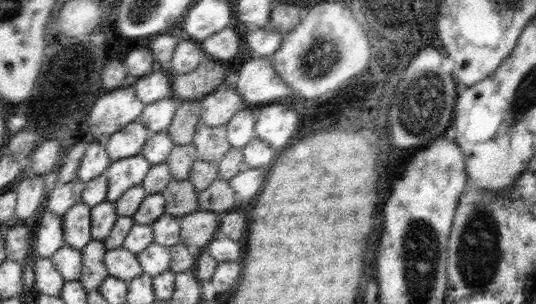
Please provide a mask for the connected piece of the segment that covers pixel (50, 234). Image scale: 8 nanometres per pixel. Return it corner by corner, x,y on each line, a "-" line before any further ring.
46,211
37,225
36,239
32,241
32,245
40,256
50,258
60,247
66,245
61,217

